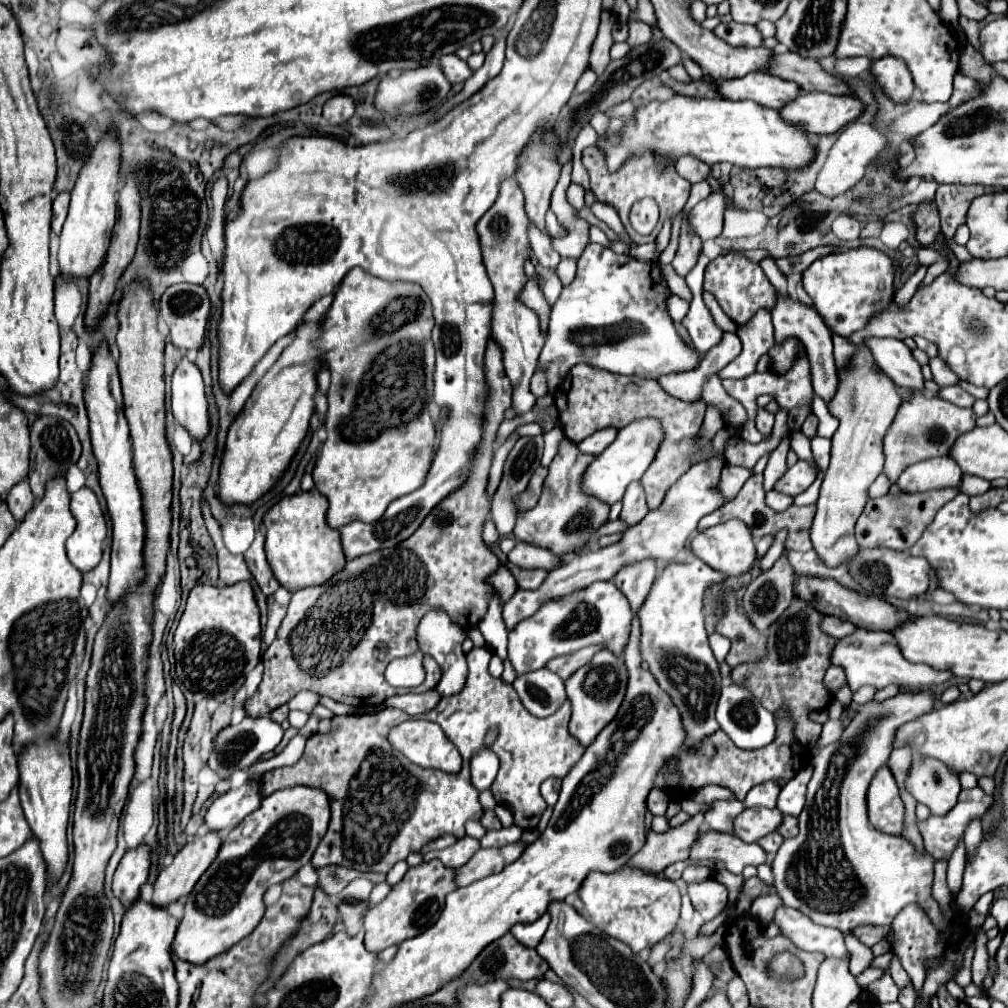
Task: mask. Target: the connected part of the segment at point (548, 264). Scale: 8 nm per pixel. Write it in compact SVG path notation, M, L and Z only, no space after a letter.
M531 224L531 228L529 228L529 240L531 240L533 256L539 260L539 264L541 264L543 268L555 270L557 264L559 264L559 260L561 260L561 256L553 250L551 238L545 236L543 232L539 232L539 230Z

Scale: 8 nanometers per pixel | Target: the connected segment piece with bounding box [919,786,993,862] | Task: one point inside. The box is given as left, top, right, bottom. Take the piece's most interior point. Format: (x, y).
(941, 833)

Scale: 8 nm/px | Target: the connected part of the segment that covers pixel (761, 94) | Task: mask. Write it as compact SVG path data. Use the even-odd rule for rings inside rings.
M751 72L743 78L717 82L715 90L727 100L753 100L765 108L777 108L801 92L795 82L787 82L783 78L761 72Z

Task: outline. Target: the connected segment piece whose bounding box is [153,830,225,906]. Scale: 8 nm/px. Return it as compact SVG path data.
M207 832L203 836L197 836L193 842L185 844L171 866L165 866L155 882L153 892L153 904L157 906L169 906L173 900L189 894L201 874L211 866L211 862L217 858L219 848L223 844L221 832Z

